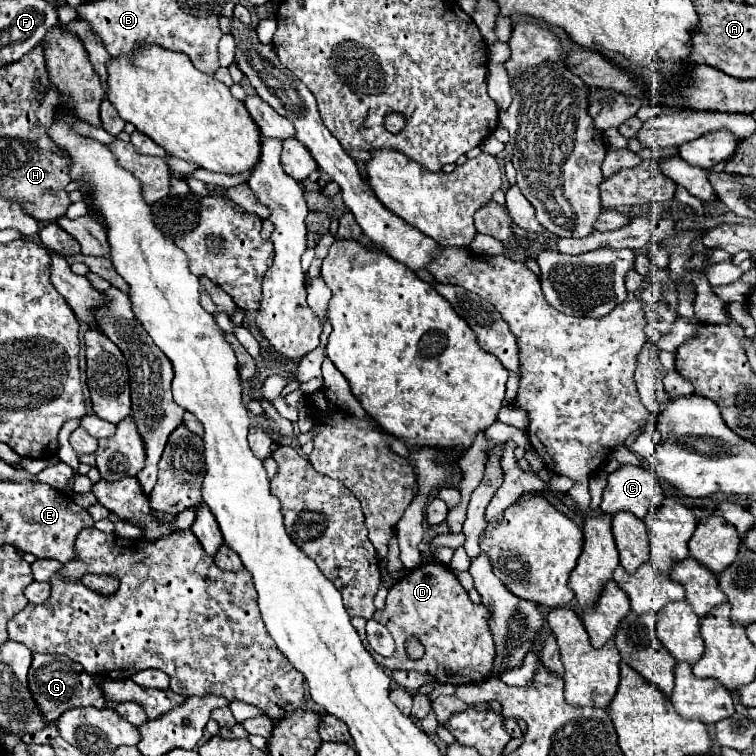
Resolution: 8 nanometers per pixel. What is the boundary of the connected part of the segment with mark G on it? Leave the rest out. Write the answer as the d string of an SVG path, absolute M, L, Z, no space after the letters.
M34 654L28 670L28 688L38 710L42 712L42 718L50 722L56 722L60 714L64 714L70 708L104 708L106 704L104 694L102 690L98 690L98 684L92 680L92 676L78 662L62 654Z

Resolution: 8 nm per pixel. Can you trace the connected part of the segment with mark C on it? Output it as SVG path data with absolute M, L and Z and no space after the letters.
M626 464L608 474L600 510L606 514L628 510L636 518L644 520L646 512L656 508L662 500L662 486L654 471Z

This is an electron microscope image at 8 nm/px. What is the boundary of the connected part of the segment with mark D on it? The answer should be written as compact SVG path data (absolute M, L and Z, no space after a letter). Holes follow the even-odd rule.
M428 562L398 580L396 586L392 586L388 592L386 608L374 612L372 618L384 624L396 640L396 650L390 658L382 658L372 650L370 644L366 644L366 650L382 668L426 672L434 676L436 682L448 682L454 686L482 682L490 676L494 640L486 624L486 608L482 608L482 604L470 602L468 592L444 564ZM408 636L416 636L424 644L426 652L420 660L412 660L404 652L404 642Z

